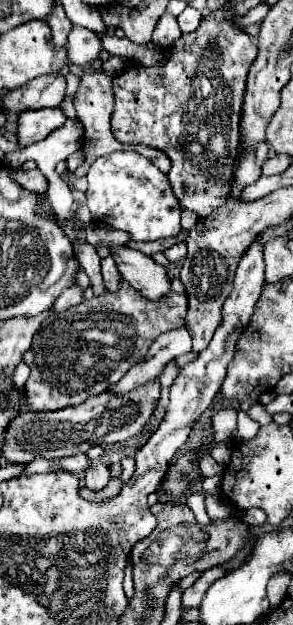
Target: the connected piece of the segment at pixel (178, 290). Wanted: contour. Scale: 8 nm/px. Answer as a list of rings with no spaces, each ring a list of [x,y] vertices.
[[[120,280],[120,288],[116,292],[104,290],[100,296],[94,296],[92,300],[84,300],[82,304],[60,312],[56,316],[50,316],[44,322],[44,328],[34,334],[30,350],[24,354],[24,362],[30,366],[30,378],[24,386],[26,406],[32,412],[46,412],[46,410],[60,410],[66,406],[82,404],[88,396],[102,394],[102,390],[108,390],[112,384],[116,384],[136,362],[140,362],[150,344],[164,332],[176,330],[184,326],[184,314],[186,314],[186,290],[180,282],[170,280],[170,294],[162,298],[162,302],[146,302],[138,290],[126,284],[126,280]]]

